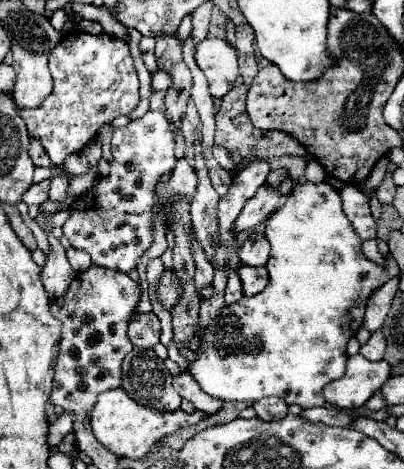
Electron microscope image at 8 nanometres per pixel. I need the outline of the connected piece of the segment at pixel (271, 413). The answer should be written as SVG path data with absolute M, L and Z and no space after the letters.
M275 396L257 400L253 408L261 420L281 420L287 416L287 404Z

